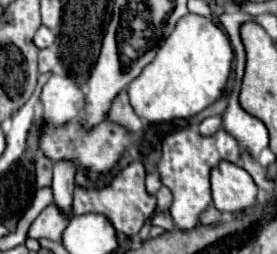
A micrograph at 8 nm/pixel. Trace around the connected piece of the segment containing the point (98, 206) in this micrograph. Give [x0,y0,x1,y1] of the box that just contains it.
[74,161,156,237]

